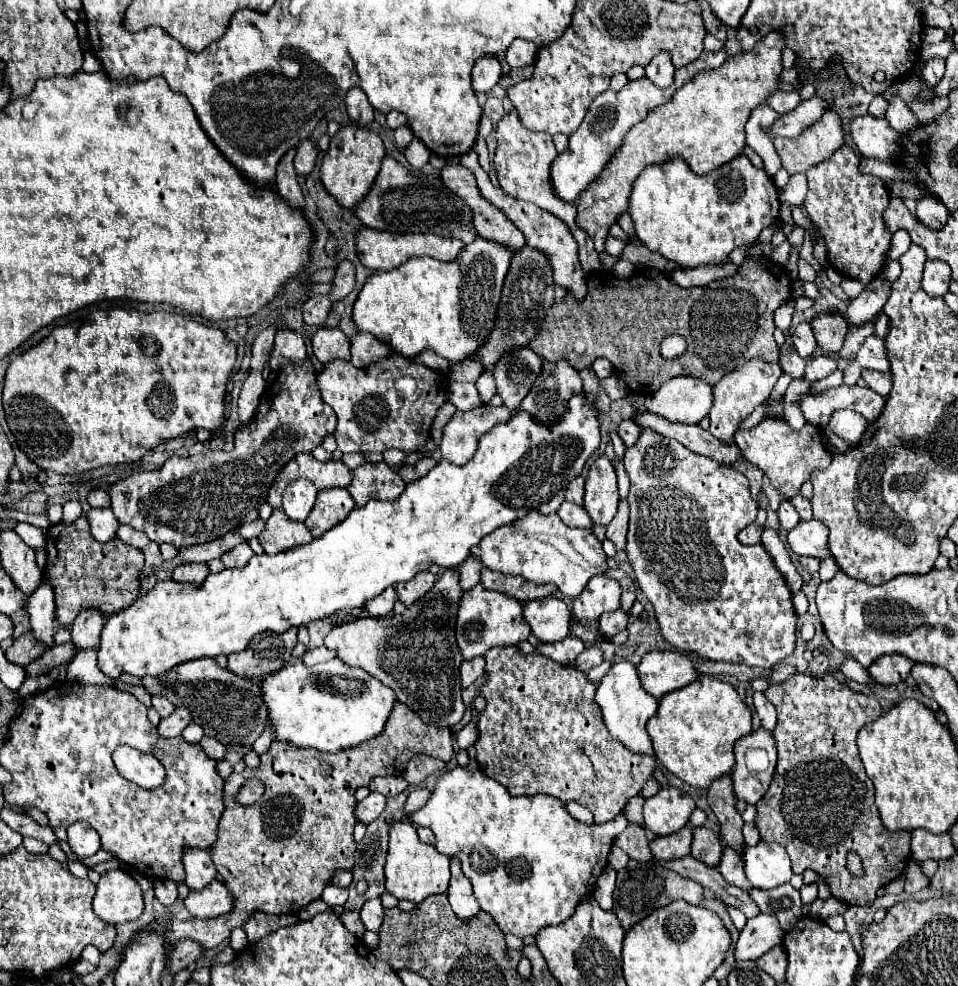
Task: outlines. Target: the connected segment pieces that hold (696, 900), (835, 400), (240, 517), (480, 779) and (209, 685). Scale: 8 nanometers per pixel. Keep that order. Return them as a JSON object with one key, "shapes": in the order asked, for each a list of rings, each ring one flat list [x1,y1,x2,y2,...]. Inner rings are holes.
{"shapes":[[[628,861,628,865,618,871,614,889,614,913,622,921,624,929,630,929,634,923,648,917,654,909,660,909,674,899,684,899,690,905,700,905,704,901,704,889,696,881,680,877,678,873,664,869,652,861]],[[840,385,826,389,818,395,814,393,804,393,798,401,804,419,814,425,822,427,830,421,832,413,838,409,852,409,858,411,866,417,866,421,878,419,882,407,884,407,884,397,874,393,870,387,860,387,860,385]],[[310,359,302,363,284,361,280,373,268,383,260,407,254,419,246,425,240,425,234,433,232,451,204,451,192,457,170,457,166,465,158,471,138,471,124,481,118,481,110,487,112,511,120,523,132,525,138,531,148,533,154,543,170,543,176,549,186,549,192,545,214,541,240,525,246,525,258,519,258,509,266,503,268,489,274,483,282,467,298,453,310,453,316,449,328,433,336,429,336,413,320,397,316,385,316,373]],[[460,765,438,777,428,803,420,811,412,813,410,821,418,827,430,827,436,835,436,849,448,857,460,859,462,871,470,879,482,911,492,913,498,927,516,937,536,937,542,927,570,919,578,903,594,891,616,835,628,825,624,815,618,815,606,825,584,825,572,819,566,813,564,803,556,797,512,797,498,781,486,777,482,771,472,773,468,767]],[[194,659,176,665,160,677,144,677,144,689,152,695,162,695,176,707,184,705,192,713,192,721,204,729,204,735,218,739,222,745,244,745,252,743,262,735,268,709,262,699,262,679,240,677,226,667,220,667,216,659]]]}

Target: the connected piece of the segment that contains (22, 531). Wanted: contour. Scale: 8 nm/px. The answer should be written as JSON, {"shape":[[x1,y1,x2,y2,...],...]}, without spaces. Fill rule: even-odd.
{"shape":[[18,523,18,525,14,527,14,533,20,535,20,539,22,539,28,547,32,547,32,549,38,549,38,547,44,547,44,545,46,545,46,535,44,535,44,531,42,531,40,527,30,525,30,523]]}

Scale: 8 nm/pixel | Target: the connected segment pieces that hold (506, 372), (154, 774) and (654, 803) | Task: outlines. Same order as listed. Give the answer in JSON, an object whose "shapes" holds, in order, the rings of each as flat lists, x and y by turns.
{"shapes":[[[524,347,504,355,502,361,494,367,498,395,504,399,504,405,510,411,520,407,520,401,526,397,534,379,538,377,540,365,542,357,538,357,530,347]],[[122,745,114,753,114,763,118,773,138,787,156,789,164,781,166,771,156,757,150,757,150,753,138,753,138,749]],[[662,787,644,803,644,825,654,835,672,835,688,823,694,807,694,799,680,789]]]}

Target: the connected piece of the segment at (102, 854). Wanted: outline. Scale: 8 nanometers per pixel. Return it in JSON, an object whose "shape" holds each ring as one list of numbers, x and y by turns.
{"shape":[[100,849,95,855,89,858,85,858,82,860,82,864,86,865,86,867,94,866,98,863,116,858,114,855,104,849]]}

